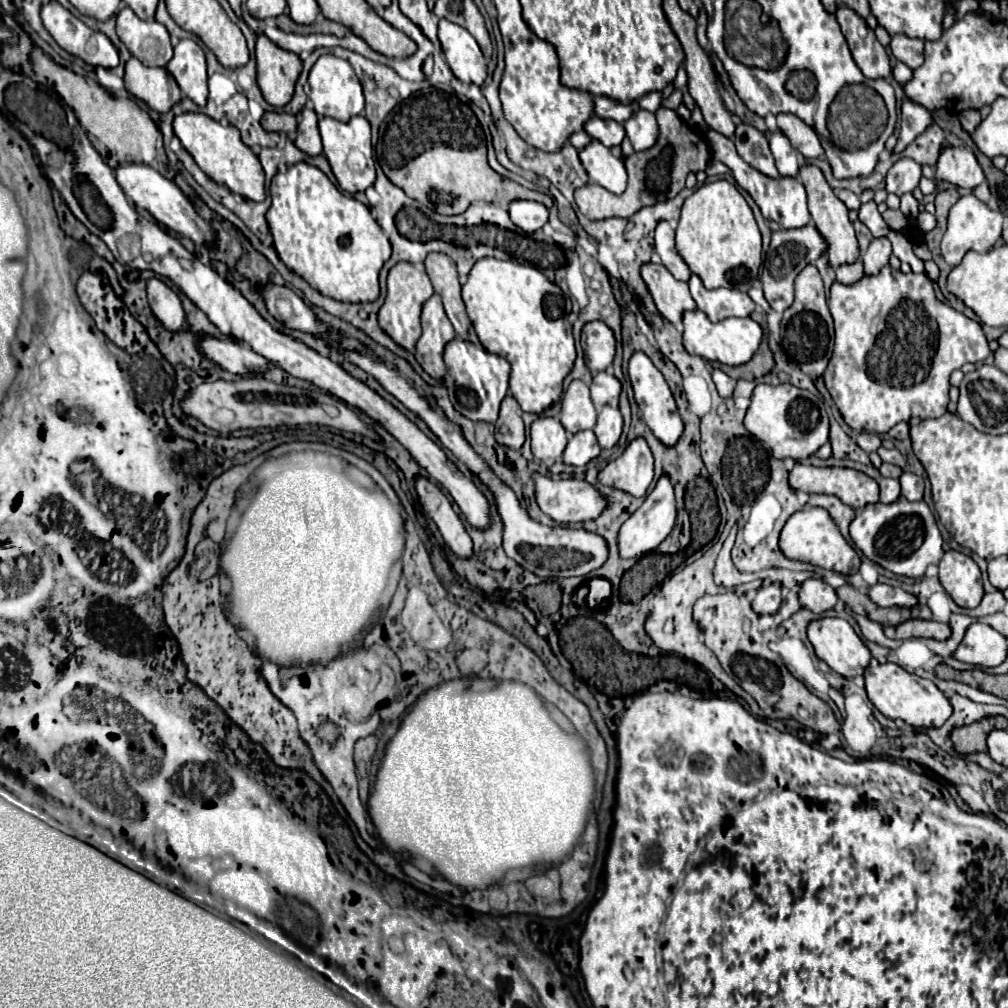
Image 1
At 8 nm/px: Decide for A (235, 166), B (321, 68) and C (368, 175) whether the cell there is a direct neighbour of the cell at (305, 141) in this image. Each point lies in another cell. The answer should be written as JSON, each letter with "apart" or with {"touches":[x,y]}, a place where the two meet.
{"A":"apart","B":{"touches":[313,109]},"C":{"touches":[320,136]}}

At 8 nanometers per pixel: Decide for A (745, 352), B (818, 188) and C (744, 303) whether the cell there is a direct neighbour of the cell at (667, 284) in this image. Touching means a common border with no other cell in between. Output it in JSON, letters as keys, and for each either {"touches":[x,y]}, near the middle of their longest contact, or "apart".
{"A":{"touches":[684,312]},"B":"apart","C":{"touches":[691,295]}}

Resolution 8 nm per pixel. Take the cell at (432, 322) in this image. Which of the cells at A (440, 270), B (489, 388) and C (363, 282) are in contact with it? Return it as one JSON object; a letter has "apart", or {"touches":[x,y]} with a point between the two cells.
{"A":{"touches":[445,313]},"B":{"touches":[443,359]},"C":"apart"}

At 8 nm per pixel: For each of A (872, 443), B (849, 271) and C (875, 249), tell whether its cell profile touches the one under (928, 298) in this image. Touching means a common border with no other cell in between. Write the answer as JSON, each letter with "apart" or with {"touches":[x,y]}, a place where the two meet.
{"A":{"touches":[870,432]},"B":{"touches":[850,284]},"C":{"touches":[877,273]}}

